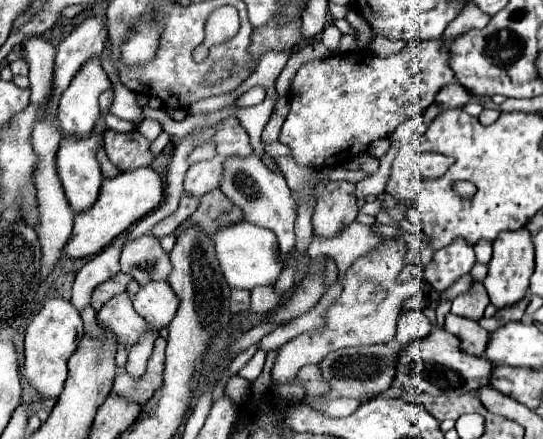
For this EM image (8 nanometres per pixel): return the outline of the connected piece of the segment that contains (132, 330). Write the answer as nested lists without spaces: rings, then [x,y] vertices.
[[[127,293],[117,295],[115,299],[109,299],[109,303],[105,303],[101,307],[101,311],[97,313],[97,321],[111,329],[111,333],[123,337],[127,349],[137,343],[137,339],[145,333],[147,323],[145,319],[141,319],[133,305],[131,305],[131,297]]]

